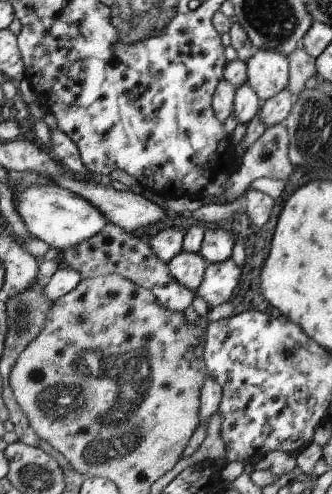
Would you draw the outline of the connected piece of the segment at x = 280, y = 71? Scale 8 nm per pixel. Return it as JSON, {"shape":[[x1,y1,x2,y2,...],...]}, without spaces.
{"shape":[[254,50,252,58,246,63,248,80,253,91,260,97,262,103,281,93,287,86,290,76,288,56,271,50]]}

